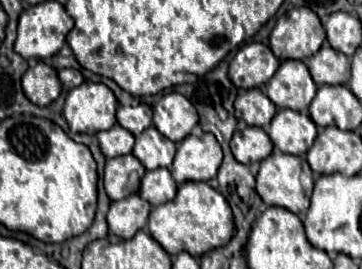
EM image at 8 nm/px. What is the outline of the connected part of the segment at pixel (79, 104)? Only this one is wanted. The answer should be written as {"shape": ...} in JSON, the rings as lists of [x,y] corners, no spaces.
{"shape":[[[84,81],[66,95],[64,117],[74,133],[98,133],[116,123],[118,101],[104,83]]]}

